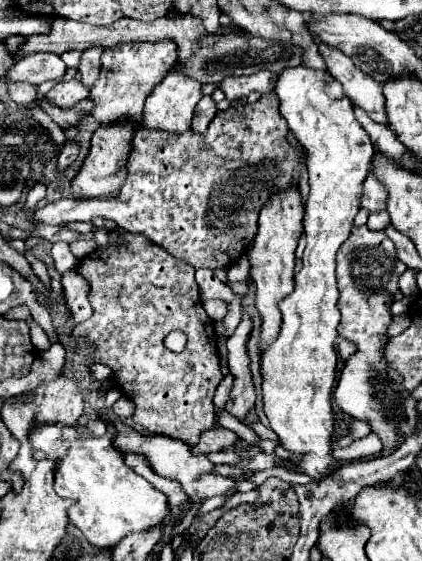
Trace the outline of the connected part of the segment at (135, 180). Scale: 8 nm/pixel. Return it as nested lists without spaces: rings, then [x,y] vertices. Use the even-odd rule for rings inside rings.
[[[275,95],[261,97],[249,105],[217,111],[211,125],[203,133],[173,133],[173,139],[169,139],[171,133],[140,129],[133,139],[127,178],[115,197],[93,201],[59,199],[45,205],[43,209],[37,209],[33,221],[41,225],[63,225],[69,221],[91,221],[95,217],[105,217],[115,221],[115,225],[121,229],[143,233],[153,243],[161,245],[167,253],[195,269],[207,267],[213,271],[227,271],[241,255],[249,251],[249,245],[257,233],[259,209],[263,209],[265,201],[269,201],[279,191],[295,189],[301,171],[307,169],[305,149],[301,145],[291,145],[287,135],[287,121],[283,121],[283,115],[279,113]]]

